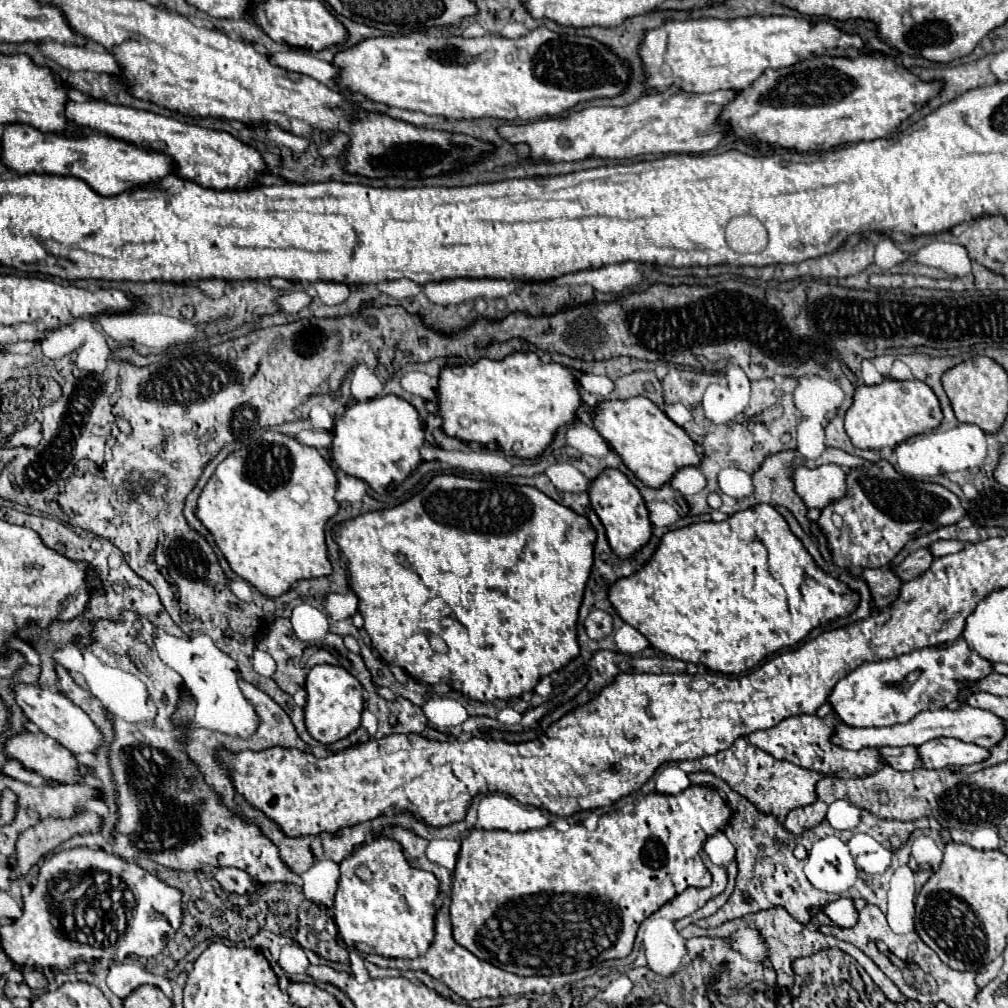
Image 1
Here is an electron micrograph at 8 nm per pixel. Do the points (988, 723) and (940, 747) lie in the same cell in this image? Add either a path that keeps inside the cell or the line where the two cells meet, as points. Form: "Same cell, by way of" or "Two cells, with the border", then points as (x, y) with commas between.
Two cells, with the border (916, 747), (935, 738), (951, 737), (962, 740), (963, 742), (977, 744), (977, 746), (982, 746), (983, 748), (988, 749)

